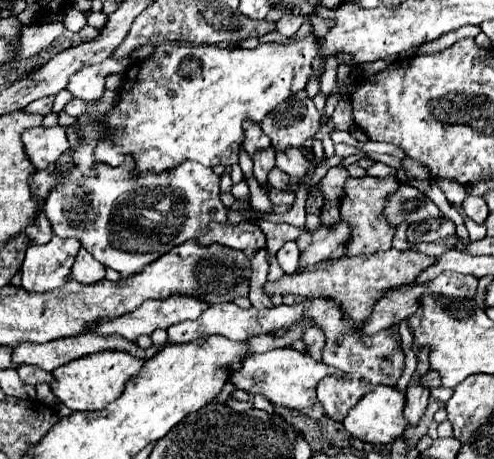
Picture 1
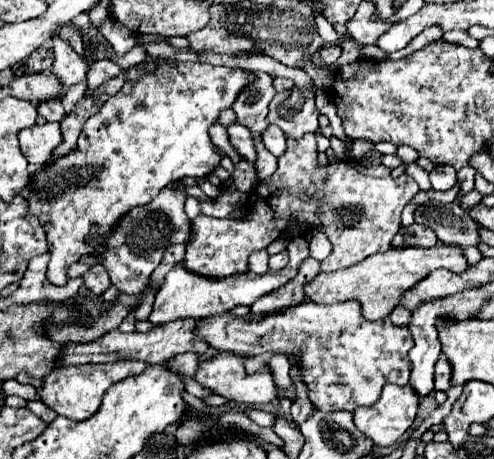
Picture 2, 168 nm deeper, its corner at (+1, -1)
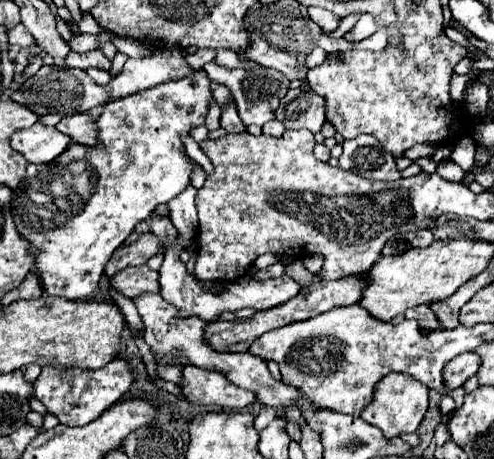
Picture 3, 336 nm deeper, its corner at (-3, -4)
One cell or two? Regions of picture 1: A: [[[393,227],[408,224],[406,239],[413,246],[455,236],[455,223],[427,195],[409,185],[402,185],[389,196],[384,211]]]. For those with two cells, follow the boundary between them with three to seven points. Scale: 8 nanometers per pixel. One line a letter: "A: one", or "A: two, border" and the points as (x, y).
A: two, border (444, 218), (431, 217), (408, 224)

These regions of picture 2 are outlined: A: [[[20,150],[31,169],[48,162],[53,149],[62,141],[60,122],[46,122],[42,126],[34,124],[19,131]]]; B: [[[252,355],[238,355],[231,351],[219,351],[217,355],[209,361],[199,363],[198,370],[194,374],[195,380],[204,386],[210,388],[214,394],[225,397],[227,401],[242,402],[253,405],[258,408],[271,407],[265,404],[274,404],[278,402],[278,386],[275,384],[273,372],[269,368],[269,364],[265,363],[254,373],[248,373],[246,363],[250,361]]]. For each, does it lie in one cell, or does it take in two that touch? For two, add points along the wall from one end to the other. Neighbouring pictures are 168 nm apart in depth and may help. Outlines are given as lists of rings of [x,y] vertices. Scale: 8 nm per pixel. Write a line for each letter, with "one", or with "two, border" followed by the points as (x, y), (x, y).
A: one
B: one

